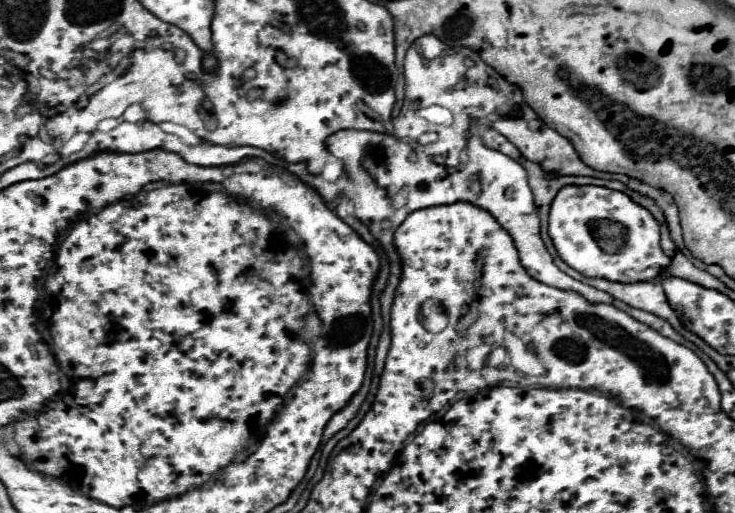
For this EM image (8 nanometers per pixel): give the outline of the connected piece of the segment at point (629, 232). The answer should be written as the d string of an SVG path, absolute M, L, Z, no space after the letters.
M564 186L558 190L558 194L554 196L552 204L550 204L550 212L548 212L548 234L560 254L560 258L574 270L578 270L582 276L588 276L588 278L606 278L606 280L612 280L612 282L634 282L634 278L630 278L632 272L640 272L644 268L662 268L662 266L668 266L670 264L670 258L662 252L660 248L660 224L658 220L640 204L636 204L630 196L626 196L624 192L618 192L618 190L610 190L606 186Z

